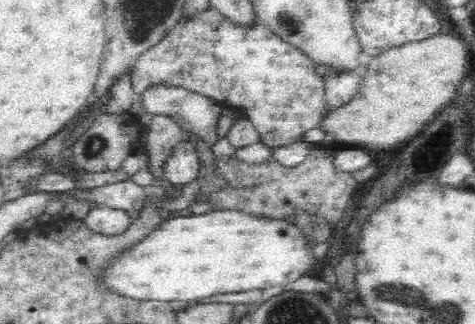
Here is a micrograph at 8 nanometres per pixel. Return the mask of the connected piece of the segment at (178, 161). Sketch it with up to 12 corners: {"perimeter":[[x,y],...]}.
{"perimeter":[[192,138],[181,141],[165,166],[171,185],[201,184],[203,162]]}

